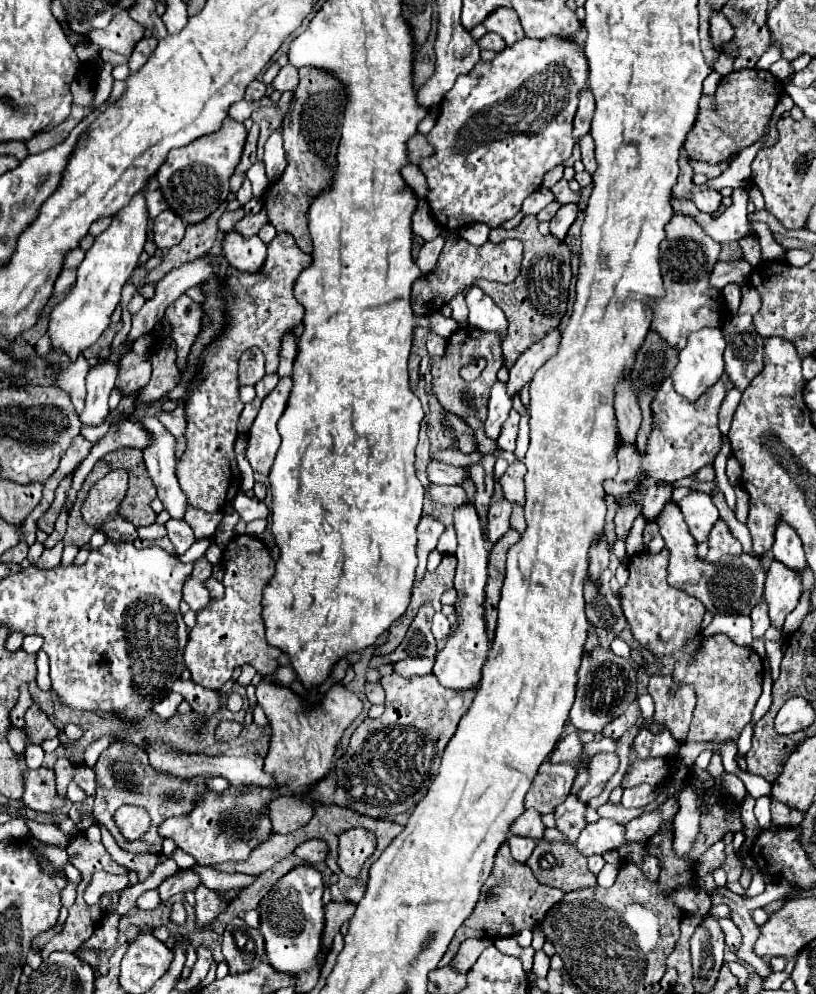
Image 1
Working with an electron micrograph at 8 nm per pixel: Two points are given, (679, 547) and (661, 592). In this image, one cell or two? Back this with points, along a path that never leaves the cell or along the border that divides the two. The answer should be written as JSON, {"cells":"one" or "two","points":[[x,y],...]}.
{"cells":"two","points":[[666,547],[667,551],[669,551],[667,581],[670,583],[670,586],[698,598],[707,611]]}

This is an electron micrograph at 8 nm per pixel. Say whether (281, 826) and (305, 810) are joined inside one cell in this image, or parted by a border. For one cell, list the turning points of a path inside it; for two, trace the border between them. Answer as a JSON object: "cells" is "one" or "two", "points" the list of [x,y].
{"cells":"one","points":[[293,817]]}

